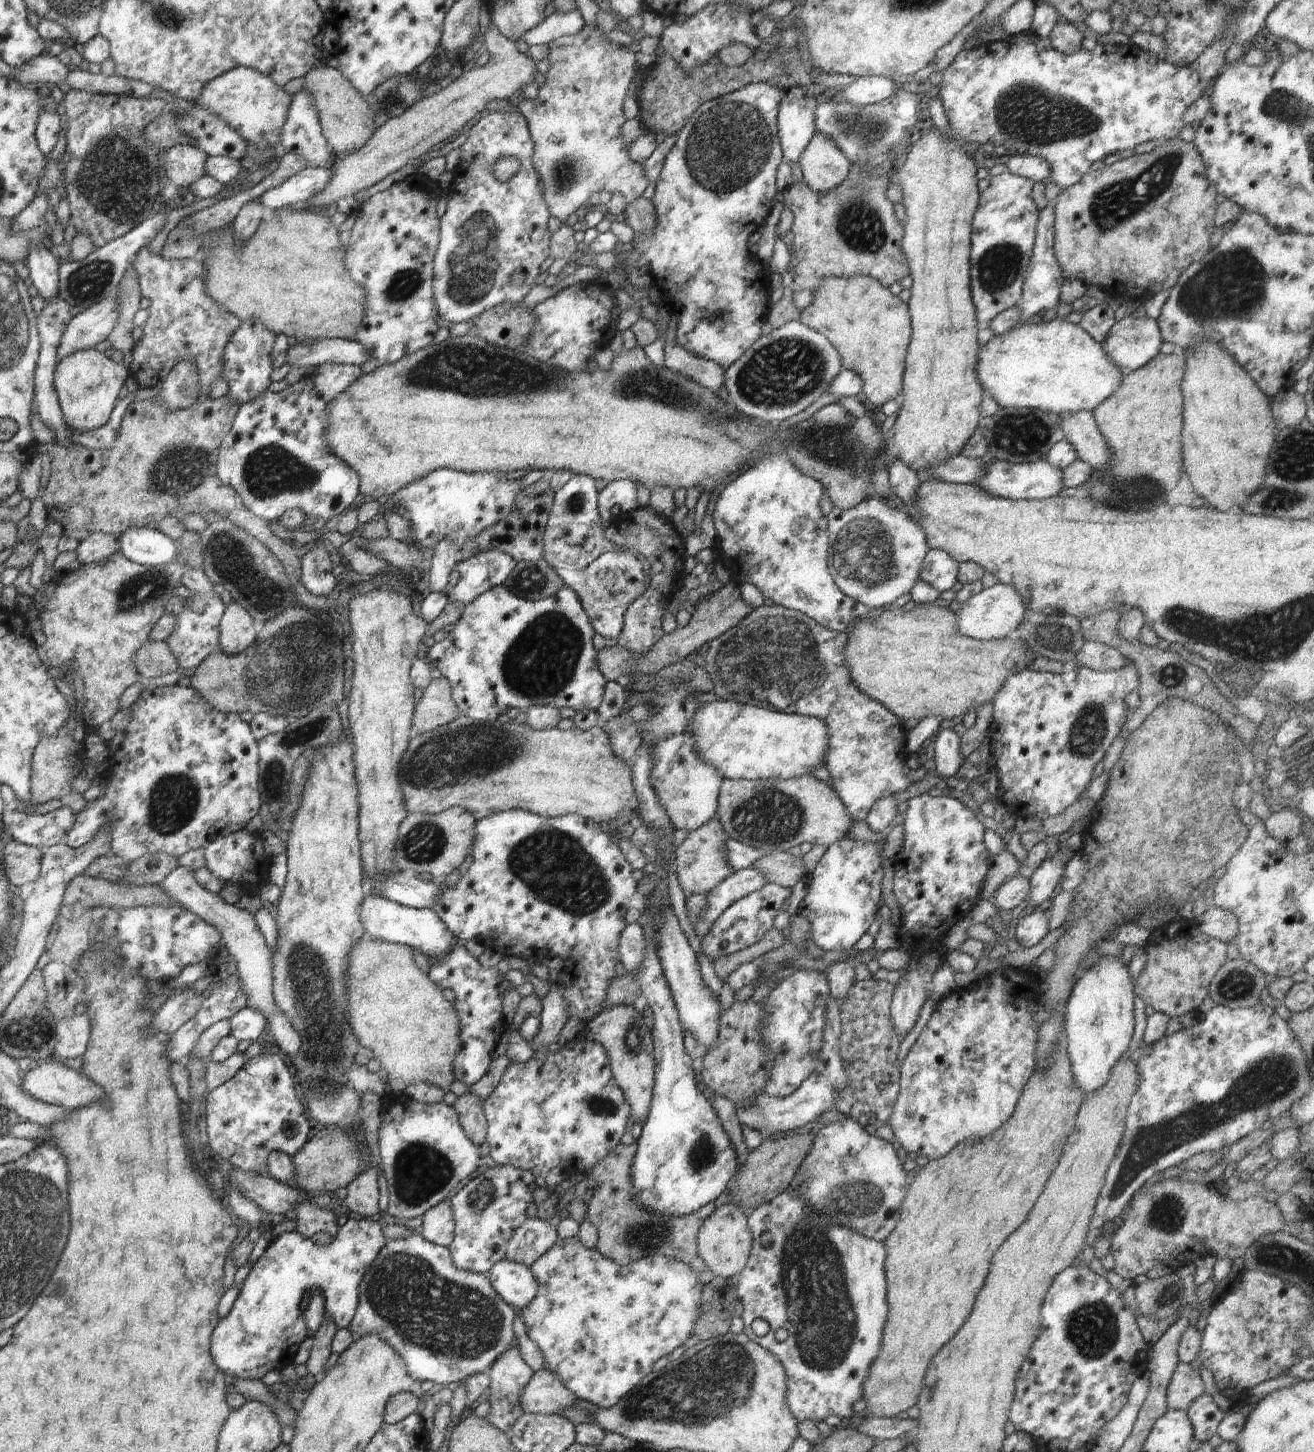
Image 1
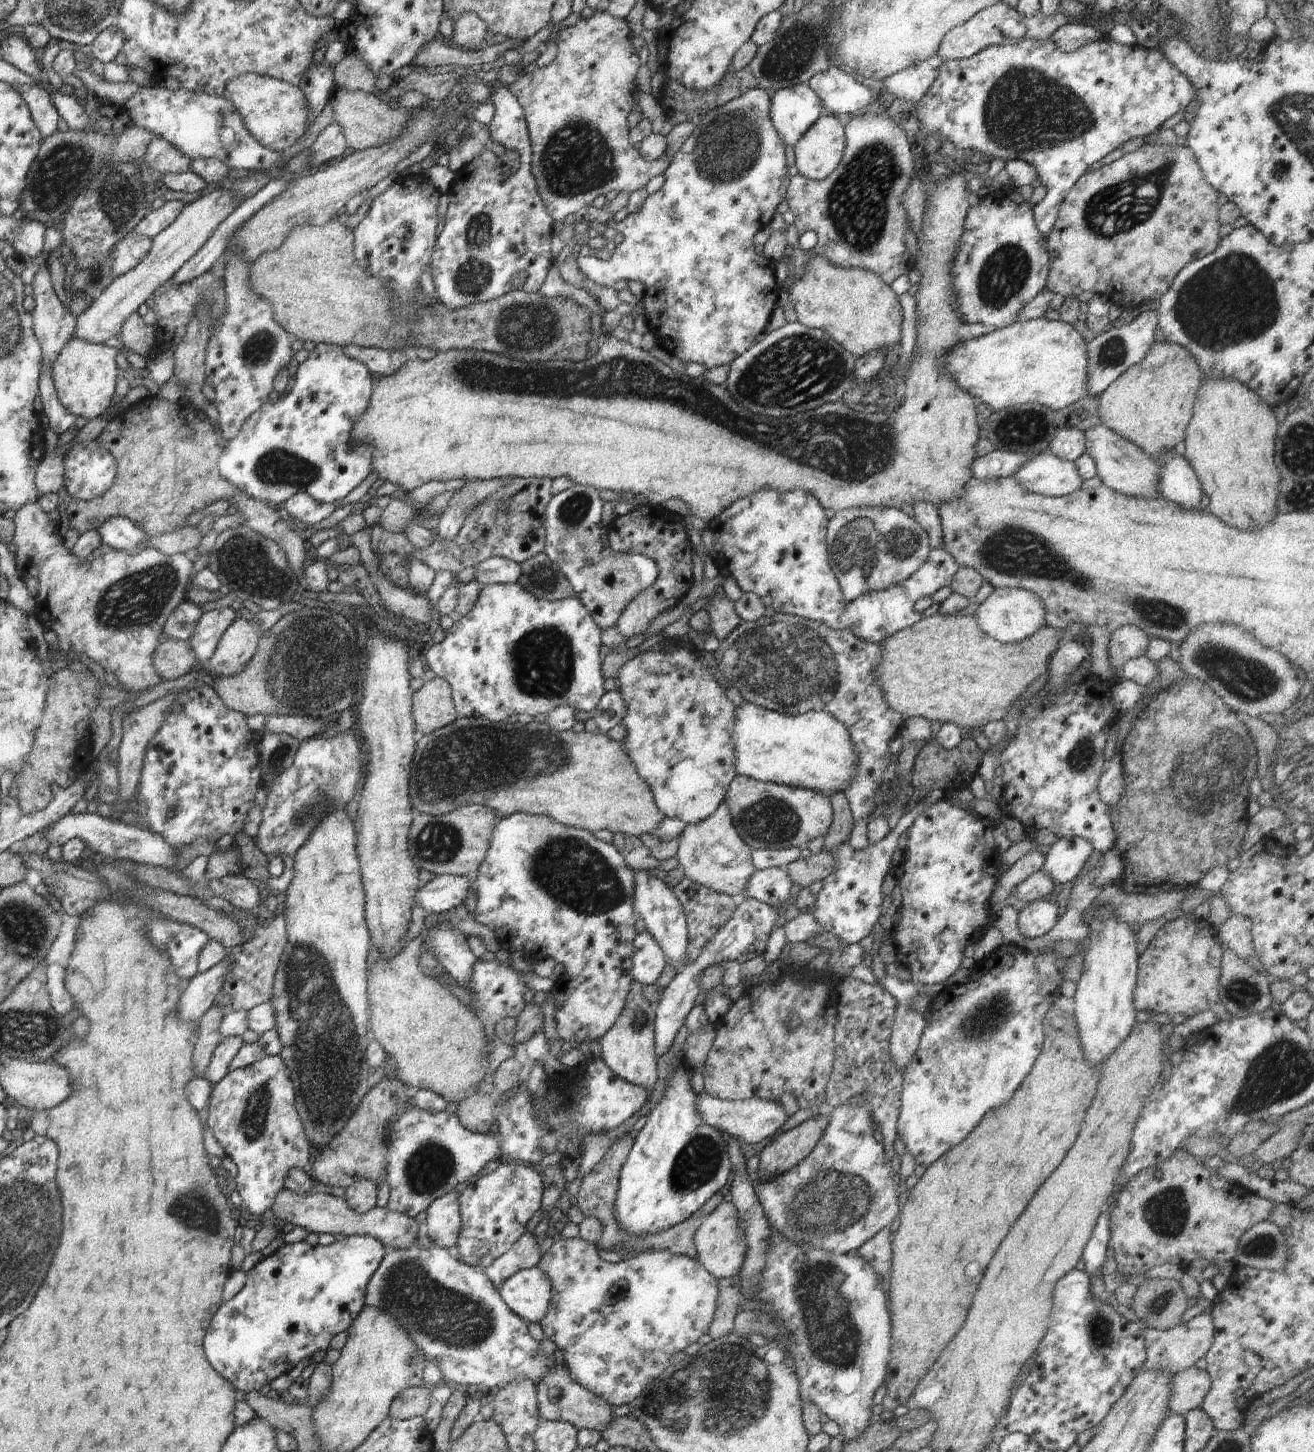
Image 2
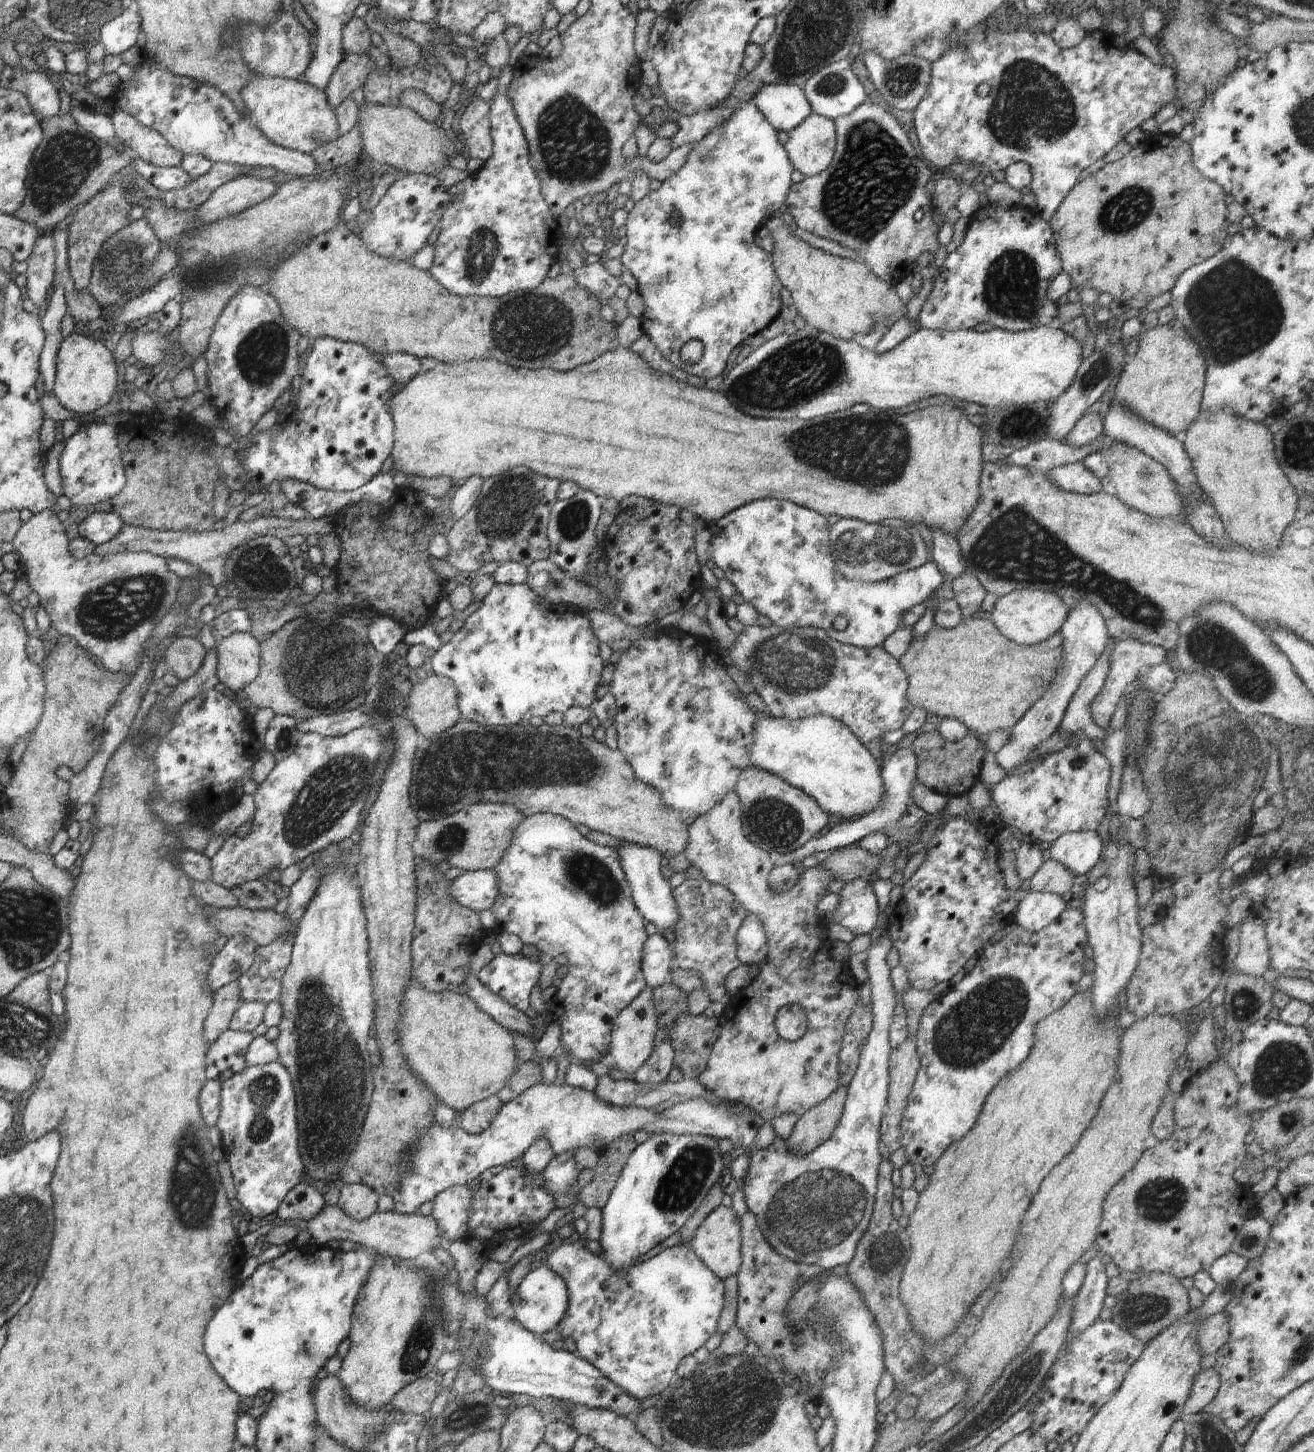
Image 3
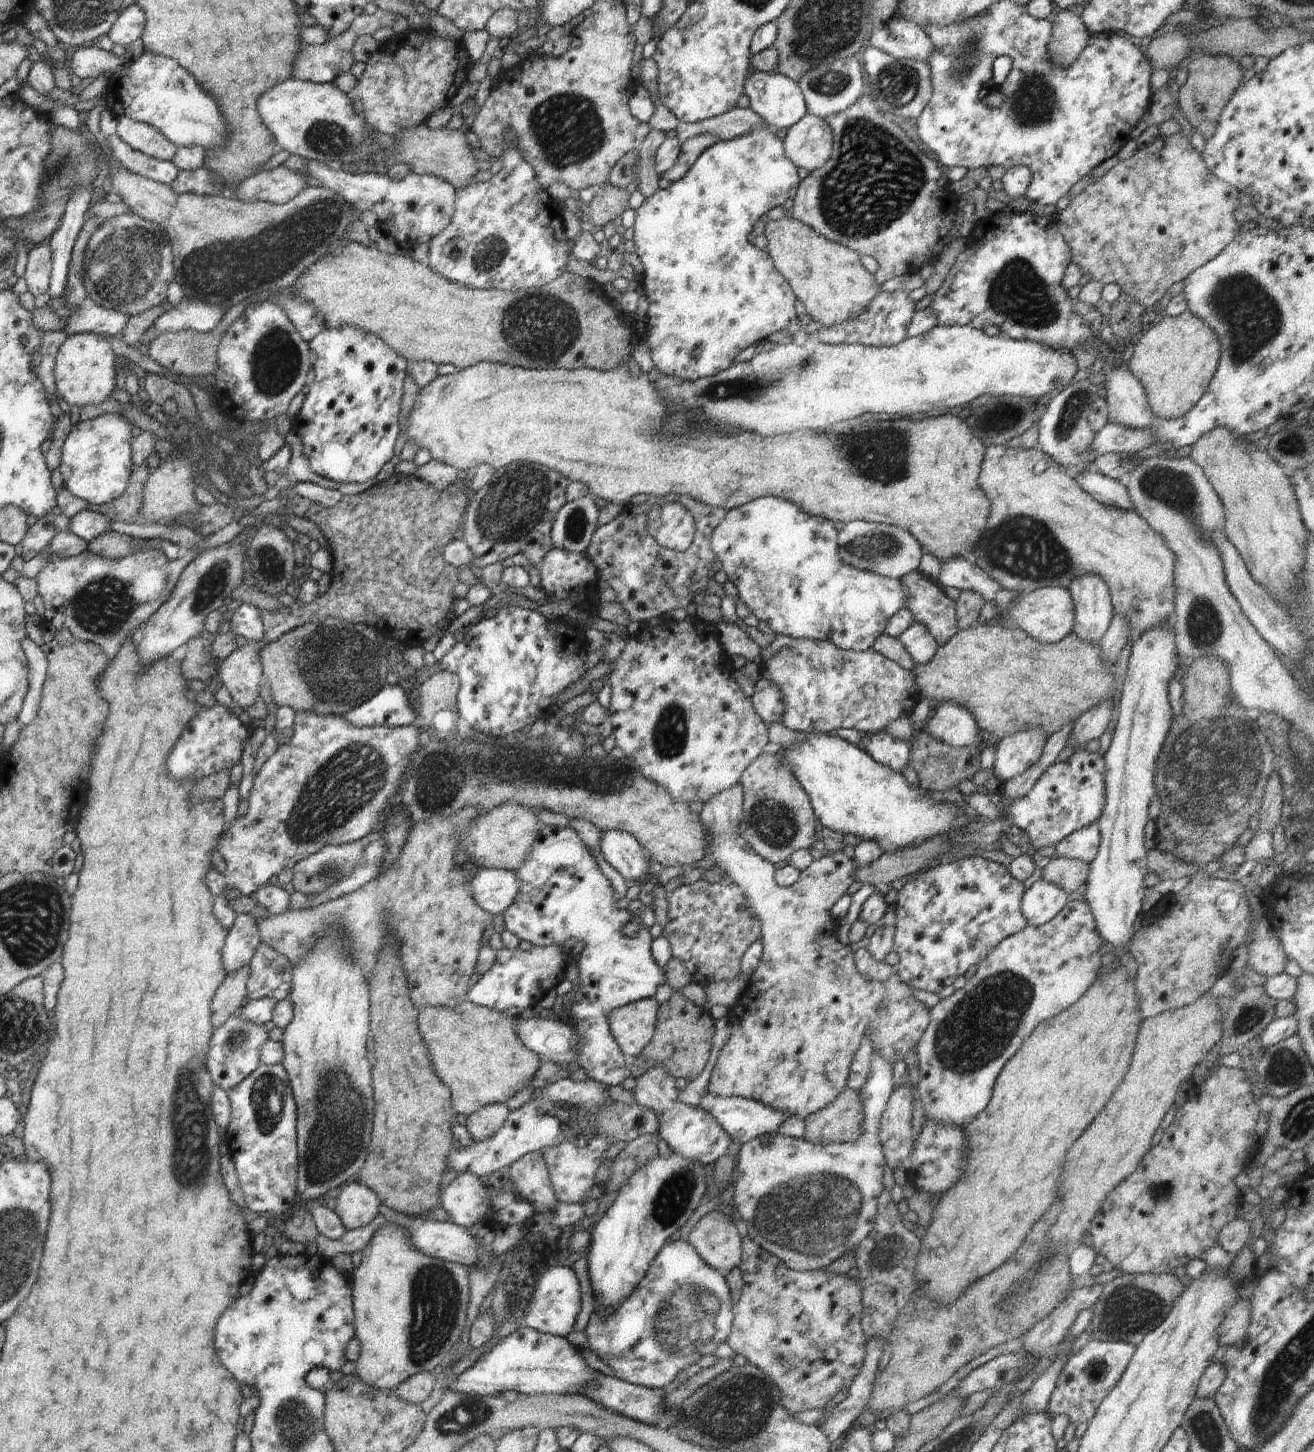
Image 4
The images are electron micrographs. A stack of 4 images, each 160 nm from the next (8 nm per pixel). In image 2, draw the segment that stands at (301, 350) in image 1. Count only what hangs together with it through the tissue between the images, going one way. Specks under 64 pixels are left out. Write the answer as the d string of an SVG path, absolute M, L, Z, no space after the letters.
M346 345L342 348L344 354L361 362L370 372L380 374L382 377L393 375L412 356L405 350L397 349L385 351L376 347L361 347L360 345Z

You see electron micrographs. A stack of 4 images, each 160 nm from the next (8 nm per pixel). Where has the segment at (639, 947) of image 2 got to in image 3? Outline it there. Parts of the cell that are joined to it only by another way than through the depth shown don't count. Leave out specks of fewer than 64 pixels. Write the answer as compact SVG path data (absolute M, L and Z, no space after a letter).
M659 933L649 936L644 943L642 958L641 969L648 986L654 990L669 981L676 962L666 936Z

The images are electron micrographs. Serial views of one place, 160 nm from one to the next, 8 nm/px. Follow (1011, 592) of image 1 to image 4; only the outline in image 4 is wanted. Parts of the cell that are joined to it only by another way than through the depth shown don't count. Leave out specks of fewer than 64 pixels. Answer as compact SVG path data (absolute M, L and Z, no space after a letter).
M1044 586L1020 594L1007 614L1004 615L1002 625L1009 629L1023 630L1028 636L1041 643L1059 643L1073 633L1075 625L1075 606L1069 589L1062 586Z

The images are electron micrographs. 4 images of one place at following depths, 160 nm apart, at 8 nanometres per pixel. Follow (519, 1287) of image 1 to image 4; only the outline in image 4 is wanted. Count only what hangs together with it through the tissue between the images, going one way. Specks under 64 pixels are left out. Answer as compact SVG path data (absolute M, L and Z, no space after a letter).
M556 1266L546 1270L540 1278L530 1280L537 1282L536 1290L528 1303L521 1308L522 1326L533 1328L541 1333L557 1337L566 1337L573 1331L576 1318L580 1312L580 1283L575 1273L568 1266Z

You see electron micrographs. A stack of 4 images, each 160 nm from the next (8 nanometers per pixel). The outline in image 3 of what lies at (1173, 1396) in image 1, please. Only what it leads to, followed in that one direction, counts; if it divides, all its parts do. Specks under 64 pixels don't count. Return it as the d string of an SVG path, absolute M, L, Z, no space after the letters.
M1213 1368L1200 1370L1192 1385L1190 1396L1186 1401L1183 1410L1184 1416L1203 1412L1205 1406L1214 1400L1221 1384L1220 1375L1216 1370Z

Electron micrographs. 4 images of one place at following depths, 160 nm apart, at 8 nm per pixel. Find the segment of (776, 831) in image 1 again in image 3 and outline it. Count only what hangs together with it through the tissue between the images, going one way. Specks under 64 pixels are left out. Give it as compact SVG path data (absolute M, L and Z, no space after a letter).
M752 764L740 773L734 791L741 802L741 825L744 836L767 853L790 853L804 846L807 840L820 832L826 831L834 822L831 816L802 789Z

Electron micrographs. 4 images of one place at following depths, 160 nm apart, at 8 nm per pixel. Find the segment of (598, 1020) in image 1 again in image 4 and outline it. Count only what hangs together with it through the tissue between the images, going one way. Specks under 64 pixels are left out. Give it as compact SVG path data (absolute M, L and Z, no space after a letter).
M652 997L625 1004L609 1012L607 1021L610 1032L627 1058L638 1056L650 1042L659 1005Z

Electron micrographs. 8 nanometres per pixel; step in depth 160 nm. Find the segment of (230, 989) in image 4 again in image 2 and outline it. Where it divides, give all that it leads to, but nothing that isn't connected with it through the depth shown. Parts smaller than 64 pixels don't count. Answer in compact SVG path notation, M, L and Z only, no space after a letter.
M214 1002L198 1021L199 1035L193 1050L193 1063L197 1076L202 1078L206 1067L210 1064L214 1049L223 1038L219 1031L223 1017L221 1006L222 1004L217 1005Z

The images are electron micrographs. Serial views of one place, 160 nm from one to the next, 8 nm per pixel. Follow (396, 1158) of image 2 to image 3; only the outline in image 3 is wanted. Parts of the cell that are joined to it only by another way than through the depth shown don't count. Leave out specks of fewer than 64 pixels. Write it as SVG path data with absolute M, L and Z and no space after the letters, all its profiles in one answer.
M538 1084L525 1090L510 1102L503 1105L500 1112L495 1116L491 1125L484 1132L473 1135L462 1130L459 1125L452 1127L443 1127L435 1122L430 1125L427 1131L419 1137L418 1141L412 1144L411 1168L404 1171L403 1179L398 1190L392 1195L395 1211L399 1213L413 1213L428 1200L433 1198L443 1190L456 1185L467 1185L474 1178L478 1178L482 1172L494 1166L509 1165L512 1160L520 1160L521 1156L530 1148L530 1145L538 1139L545 1137L550 1143L555 1154L563 1152L572 1152L576 1148L603 1149L618 1137L633 1134L638 1130L644 1130L648 1134L657 1135L658 1133L672 1133L674 1135L708 1135L715 1139L728 1138L732 1140L733 1146L743 1146L748 1149L754 1146L758 1129L766 1121L752 1109L735 1104L734 1107L727 1105L715 1105L704 1099L694 1099L685 1103L676 1103L671 1108L658 1110L652 1108L626 1107L620 1108L605 1103L596 1096L594 1091L574 1088L570 1085L546 1085Z

